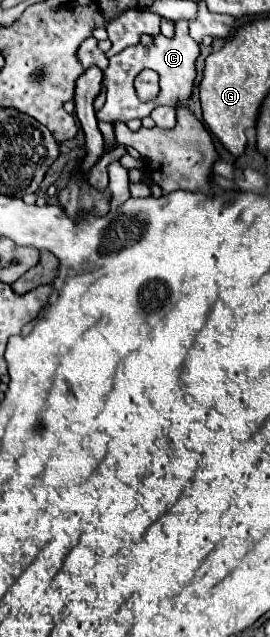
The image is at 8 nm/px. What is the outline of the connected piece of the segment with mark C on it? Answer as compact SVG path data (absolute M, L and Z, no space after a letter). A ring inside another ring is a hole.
M178 20L174 22L176 32L174 38L166 38L162 34L152 36L152 44L144 46L144 44L136 44L130 46L126 50L122 50L120 54L110 58L110 66L103 71L102 83L106 86L106 94L108 100L105 101L104 108L100 112L96 112L98 120L106 120L106 122L116 122L116 120L132 120L132 118L144 118L152 112L152 108L156 106L174 106L176 102L186 104L192 96L192 86L194 86L194 78L196 78L196 70L194 70L194 62L200 54L200 46L196 40L192 40L188 36L188 22L186 20ZM150 68L160 76L160 92L154 100L150 102L142 102L136 96L136 88L134 88L134 78L144 70Z

